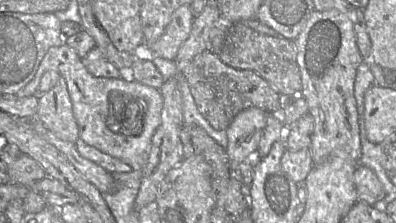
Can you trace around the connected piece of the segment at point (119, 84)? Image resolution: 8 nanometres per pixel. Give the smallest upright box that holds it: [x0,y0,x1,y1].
[17,43,163,170]

